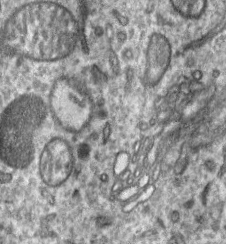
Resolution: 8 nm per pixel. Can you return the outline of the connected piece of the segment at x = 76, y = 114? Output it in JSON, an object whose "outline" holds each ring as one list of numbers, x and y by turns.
{"outline":[[59,79,55,83,50,105,56,120,69,131,83,129,92,114,89,96,67,79]]}

